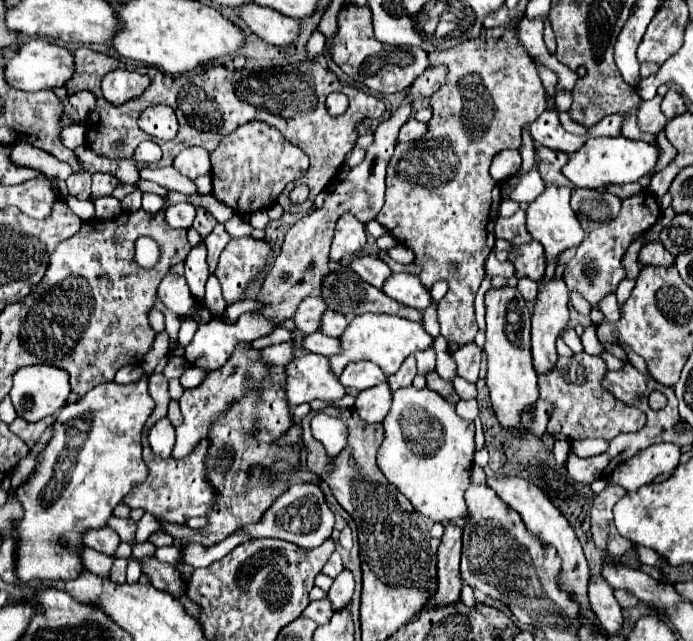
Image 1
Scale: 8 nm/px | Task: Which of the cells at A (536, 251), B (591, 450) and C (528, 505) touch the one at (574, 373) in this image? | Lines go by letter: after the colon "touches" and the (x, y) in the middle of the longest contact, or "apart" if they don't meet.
A: apart
B: touches (591, 438)
C: apart

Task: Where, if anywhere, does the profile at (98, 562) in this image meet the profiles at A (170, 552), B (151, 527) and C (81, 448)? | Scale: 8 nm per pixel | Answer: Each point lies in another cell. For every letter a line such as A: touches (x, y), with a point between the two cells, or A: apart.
A: apart
B: apart
C: touches (79, 555)

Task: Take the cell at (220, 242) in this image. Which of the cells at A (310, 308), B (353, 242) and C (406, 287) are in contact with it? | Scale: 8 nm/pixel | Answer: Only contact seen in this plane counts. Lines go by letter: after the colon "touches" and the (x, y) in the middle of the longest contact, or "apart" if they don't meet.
A: apart
B: apart
C: apart

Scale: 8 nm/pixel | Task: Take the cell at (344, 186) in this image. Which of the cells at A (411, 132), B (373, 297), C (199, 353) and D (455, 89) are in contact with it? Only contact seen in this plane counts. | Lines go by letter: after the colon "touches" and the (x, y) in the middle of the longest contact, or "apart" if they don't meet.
A: touches (401, 127)
B: touches (321, 280)
C: touches (264, 318)
D: touches (384, 188)

